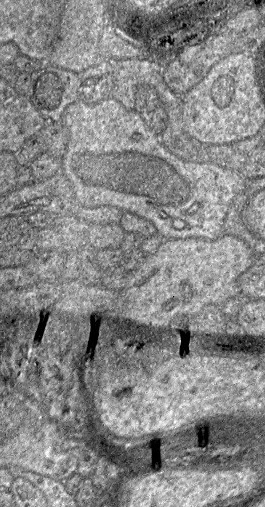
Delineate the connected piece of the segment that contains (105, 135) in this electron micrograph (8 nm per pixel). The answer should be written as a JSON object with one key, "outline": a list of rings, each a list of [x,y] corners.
{"outline":[[[109,97],[97,103],[87,103],[82,99],[78,99],[68,105],[64,110],[61,123],[66,126],[69,131],[69,142],[61,160],[61,173],[63,173],[71,182],[78,205],[88,208],[114,206],[121,209],[123,212],[133,213],[138,217],[152,222],[157,229],[158,235],[160,235],[163,240],[185,238],[216,240],[223,234],[223,225],[229,207],[234,198],[241,192],[244,192],[246,188],[247,179],[241,174],[214,163],[194,162],[180,159],[162,144],[160,137],[150,128],[146,116],[138,113],[135,109],[126,109],[113,97]]]}

